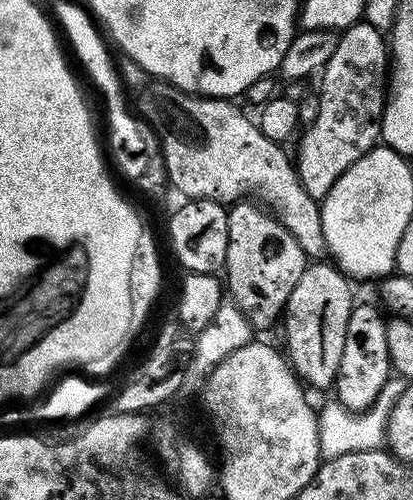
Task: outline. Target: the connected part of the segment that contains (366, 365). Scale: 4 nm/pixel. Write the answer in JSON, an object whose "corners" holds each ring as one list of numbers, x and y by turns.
{"corners":[[363,303,360,307,359,304,352,306,349,325,345,325,345,346,341,348,341,365,337,365,335,374,334,402,340,403,350,411,369,410,377,401,381,389,385,389,387,380,393,375,387,336,388,320,383,319,384,312,372,303]]}

